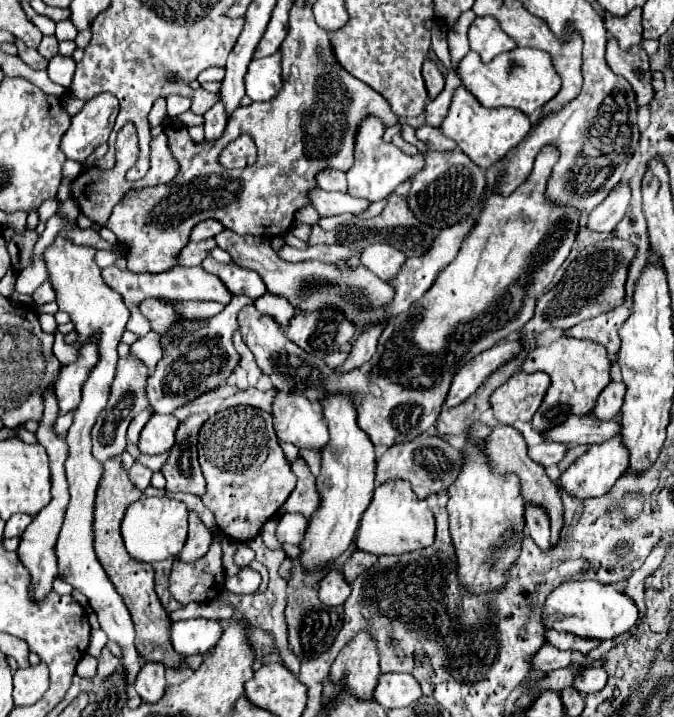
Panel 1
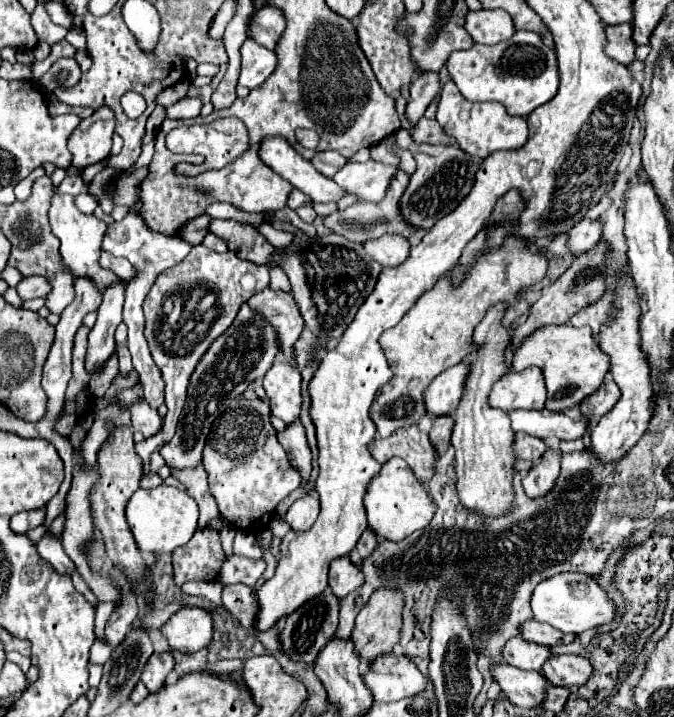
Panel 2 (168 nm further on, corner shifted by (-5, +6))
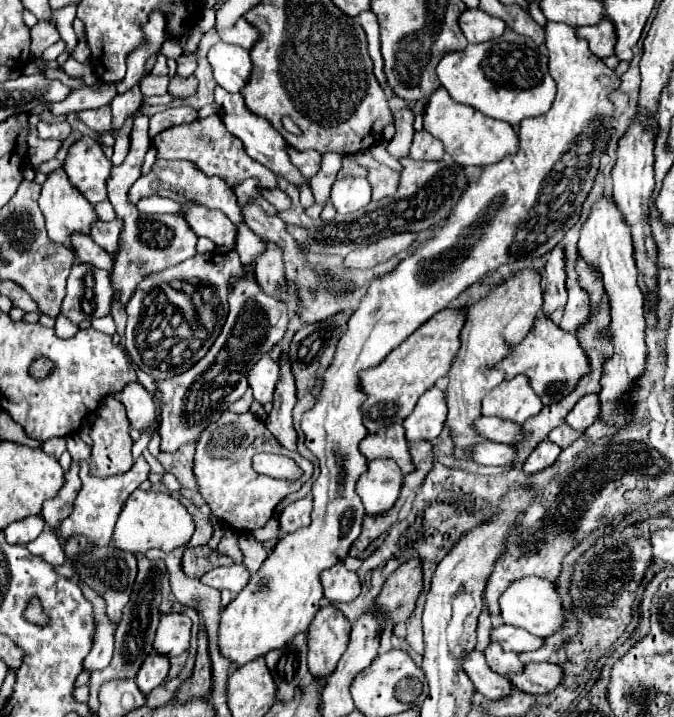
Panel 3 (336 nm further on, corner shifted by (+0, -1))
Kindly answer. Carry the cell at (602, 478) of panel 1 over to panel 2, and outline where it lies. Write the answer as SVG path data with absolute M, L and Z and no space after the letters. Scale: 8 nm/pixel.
M631 276L625 278L623 288L619 290L619 312L617 318L611 326L605 326L599 334L599 346L605 354L611 358L611 374L617 386L621 388L621 398L613 406L605 418L601 418L593 428L591 428L591 448L593 456L601 464L617 464L621 458L627 456L627 452L639 442L639 438L645 434L647 424L651 420L651 408L649 408L649 398L653 396L653 384L651 384L651 370L649 364L645 362L645 356L641 354L639 348L639 330L637 330L637 320L639 320L639 306L637 306L637 294Z

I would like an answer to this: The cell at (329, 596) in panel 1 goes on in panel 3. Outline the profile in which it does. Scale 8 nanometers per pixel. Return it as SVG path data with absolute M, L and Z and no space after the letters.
M342 563L324 569L322 575L322 585L324 585L324 597L330 603L338 601L354 601L360 595L360 581L354 571L348 571Z

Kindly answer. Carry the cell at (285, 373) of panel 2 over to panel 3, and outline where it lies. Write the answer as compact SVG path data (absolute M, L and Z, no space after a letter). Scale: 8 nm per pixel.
M268 355L260 357L248 373L248 383L254 391L254 399L258 403L270 403L278 379L280 379L278 361L272 361Z

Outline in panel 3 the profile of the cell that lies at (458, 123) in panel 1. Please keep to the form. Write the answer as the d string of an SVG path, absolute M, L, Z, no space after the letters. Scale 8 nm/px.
M438 89L430 95L430 101L424 111L424 129L444 143L446 153L460 165L478 165L486 167L492 163L498 163L510 153L516 153L518 147L518 133L504 121L492 121L490 117L484 117L480 111L460 105L448 97L446 89Z

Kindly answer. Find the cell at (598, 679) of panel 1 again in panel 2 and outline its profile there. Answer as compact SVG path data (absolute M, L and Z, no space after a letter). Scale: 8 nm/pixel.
M553 656L543 666L545 678L553 686L583 686L591 674L593 666L585 656Z

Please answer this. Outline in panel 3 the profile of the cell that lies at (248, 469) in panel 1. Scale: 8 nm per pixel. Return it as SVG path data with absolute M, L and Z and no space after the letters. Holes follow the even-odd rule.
M224 411L216 423L208 425L202 431L196 443L194 475L198 483L198 493L208 503L212 515L216 515L222 523L230 525L234 531L240 531L240 533L250 533L252 529L264 527L270 521L274 507L286 495L298 491L312 477L312 469L314 467L308 459L304 459L298 451L290 451L282 447L276 441L276 437L268 431L268 427L262 421L258 421L252 413L238 415L238 413ZM260 451L292 457L304 469L304 475L298 481L280 481L280 479L272 479L268 475L256 473L252 469L252 457Z

